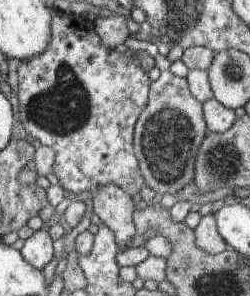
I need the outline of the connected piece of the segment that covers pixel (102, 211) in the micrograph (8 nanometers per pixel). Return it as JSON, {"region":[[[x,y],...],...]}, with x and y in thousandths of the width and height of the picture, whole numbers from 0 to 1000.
{"region":[[[428,622],[368,666],[368,682],[368,709],[408,757],[428,757],[460,784],[472,831],[516,838],[548,784],[536,723],[552,699],[524,659],[468,622]]]}

